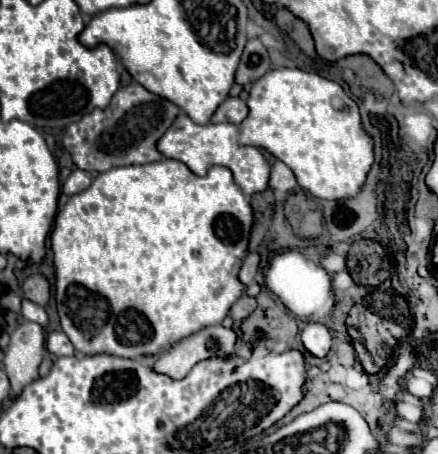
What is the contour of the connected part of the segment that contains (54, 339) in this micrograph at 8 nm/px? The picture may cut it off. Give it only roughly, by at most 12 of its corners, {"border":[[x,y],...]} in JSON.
{"border":[[62,331],[46,337],[46,349],[56,355],[74,355],[70,339]]}

